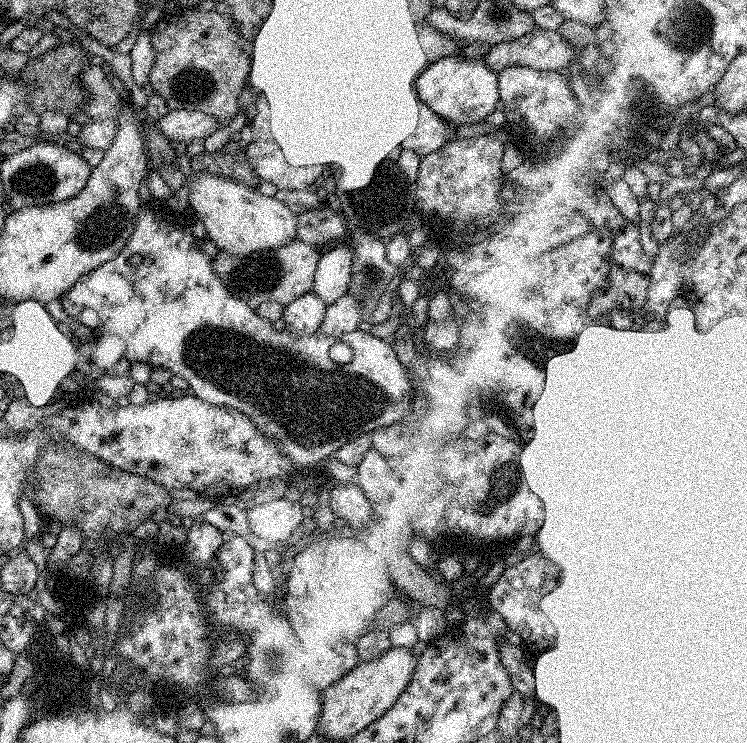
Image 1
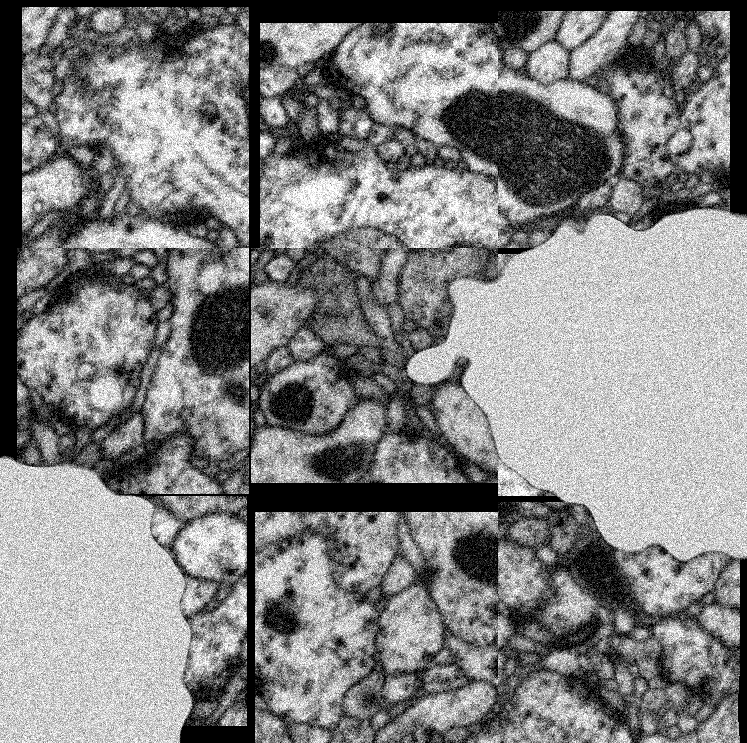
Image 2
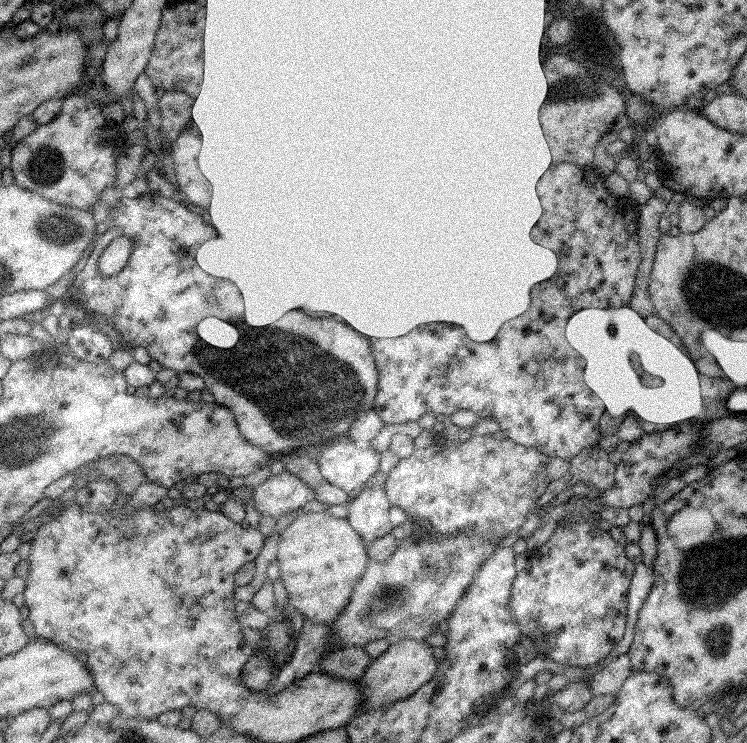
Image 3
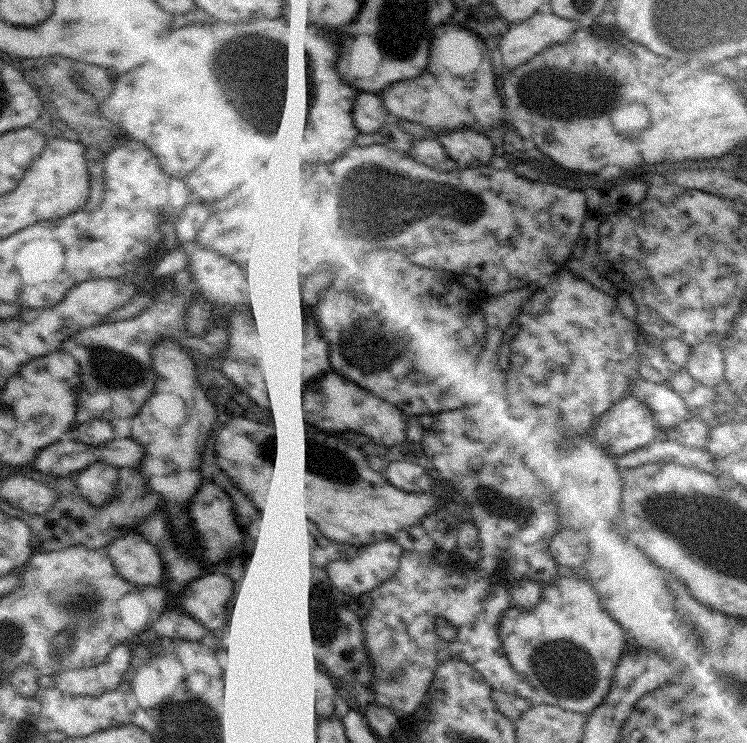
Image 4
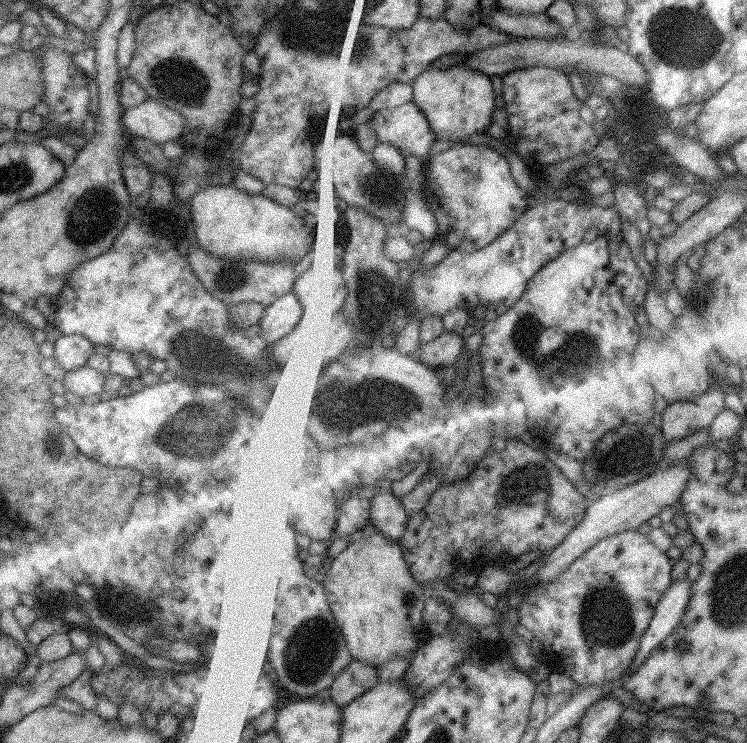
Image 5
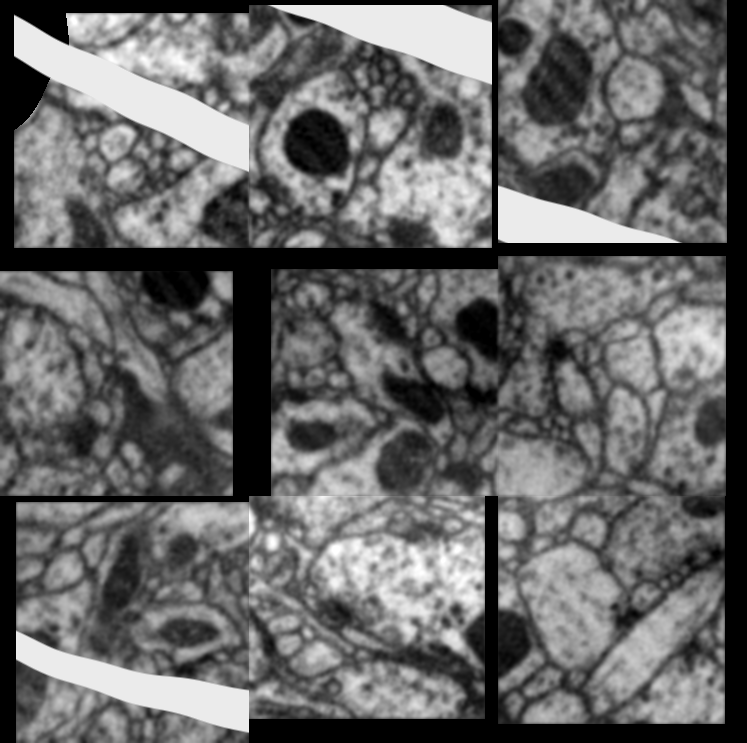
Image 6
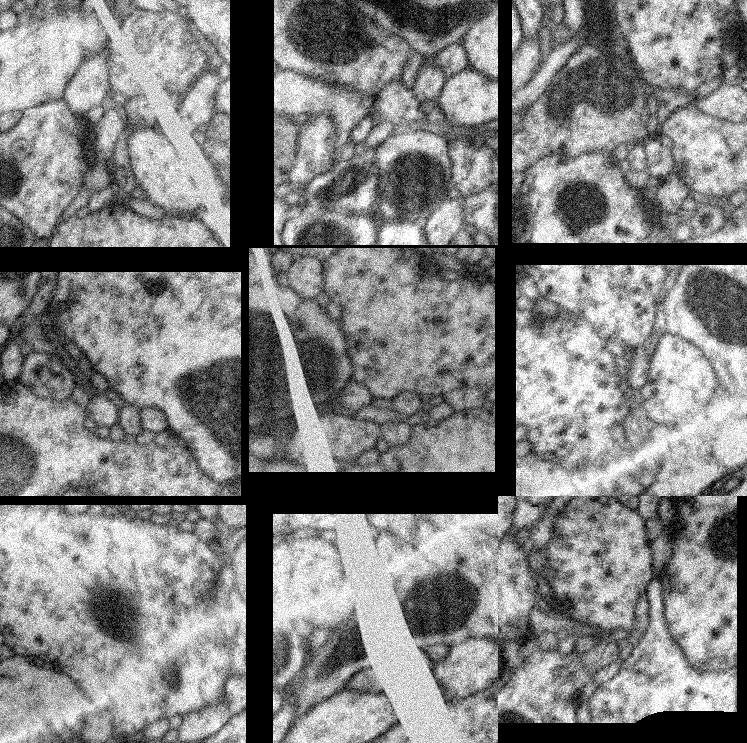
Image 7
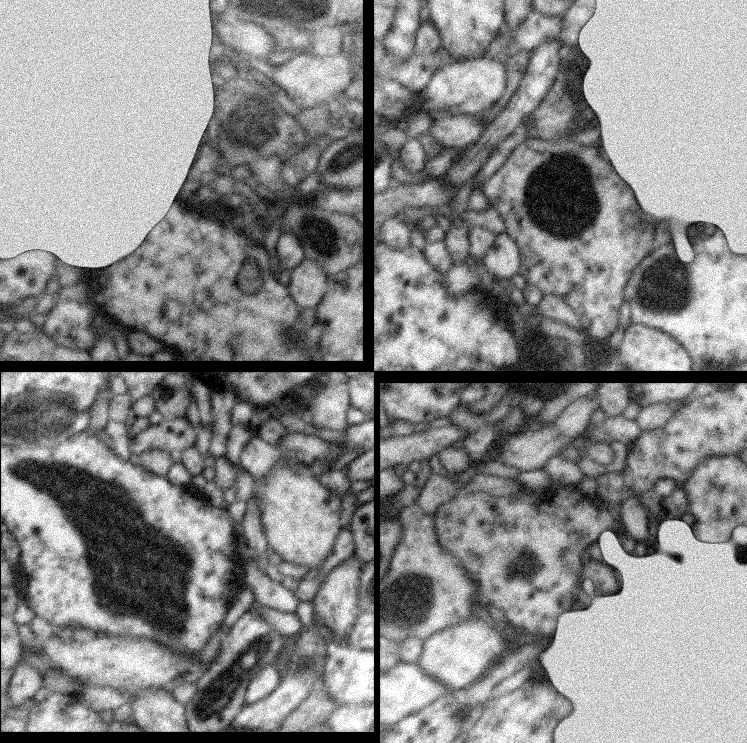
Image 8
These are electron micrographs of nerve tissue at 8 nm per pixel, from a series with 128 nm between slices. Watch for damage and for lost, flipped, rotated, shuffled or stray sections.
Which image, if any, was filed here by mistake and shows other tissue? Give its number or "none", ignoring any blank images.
4

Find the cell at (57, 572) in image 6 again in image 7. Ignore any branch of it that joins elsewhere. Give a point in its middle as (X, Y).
(306, 275)

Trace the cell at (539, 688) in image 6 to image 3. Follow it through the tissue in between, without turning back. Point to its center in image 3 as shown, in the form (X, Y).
(349, 663)

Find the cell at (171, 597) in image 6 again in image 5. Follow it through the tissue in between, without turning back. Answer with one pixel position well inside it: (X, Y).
(441, 353)

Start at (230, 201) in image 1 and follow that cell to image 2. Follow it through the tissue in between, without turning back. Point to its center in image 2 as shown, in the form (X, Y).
(483, 431)

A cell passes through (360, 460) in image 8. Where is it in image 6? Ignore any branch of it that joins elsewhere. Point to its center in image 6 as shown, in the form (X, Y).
(508, 525)

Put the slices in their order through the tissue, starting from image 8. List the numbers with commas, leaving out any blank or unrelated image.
8, 7, 3, 2, 1, 5, 6

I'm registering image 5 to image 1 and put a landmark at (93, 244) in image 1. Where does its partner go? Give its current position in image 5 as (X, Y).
(71, 236)

